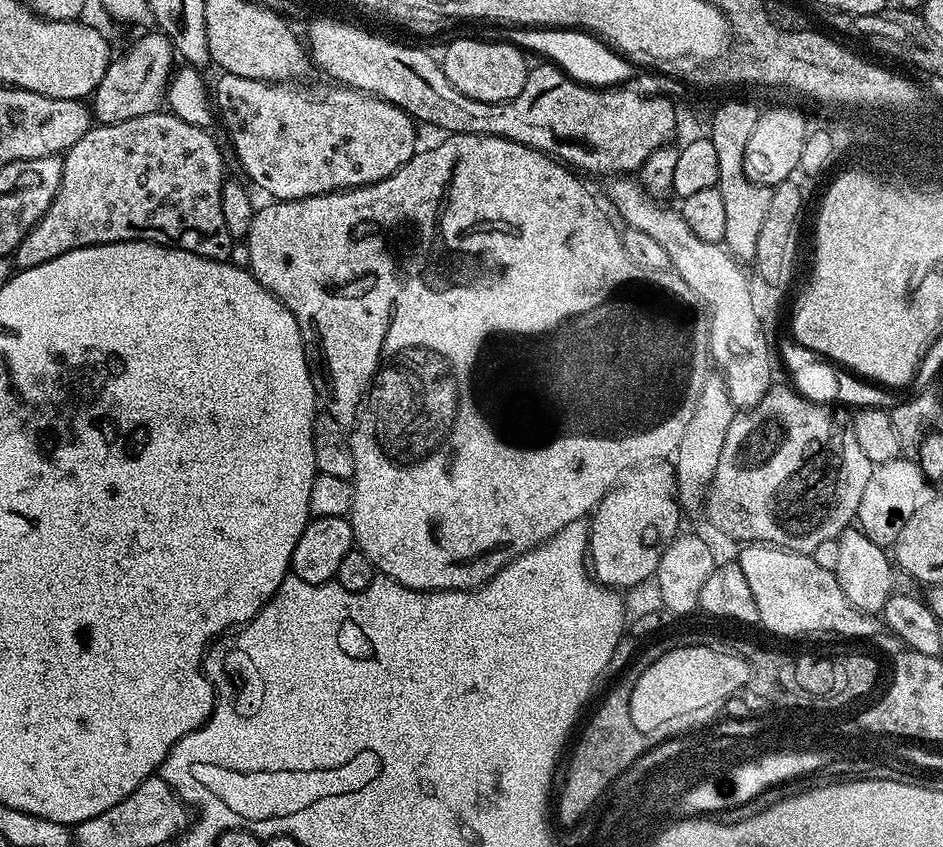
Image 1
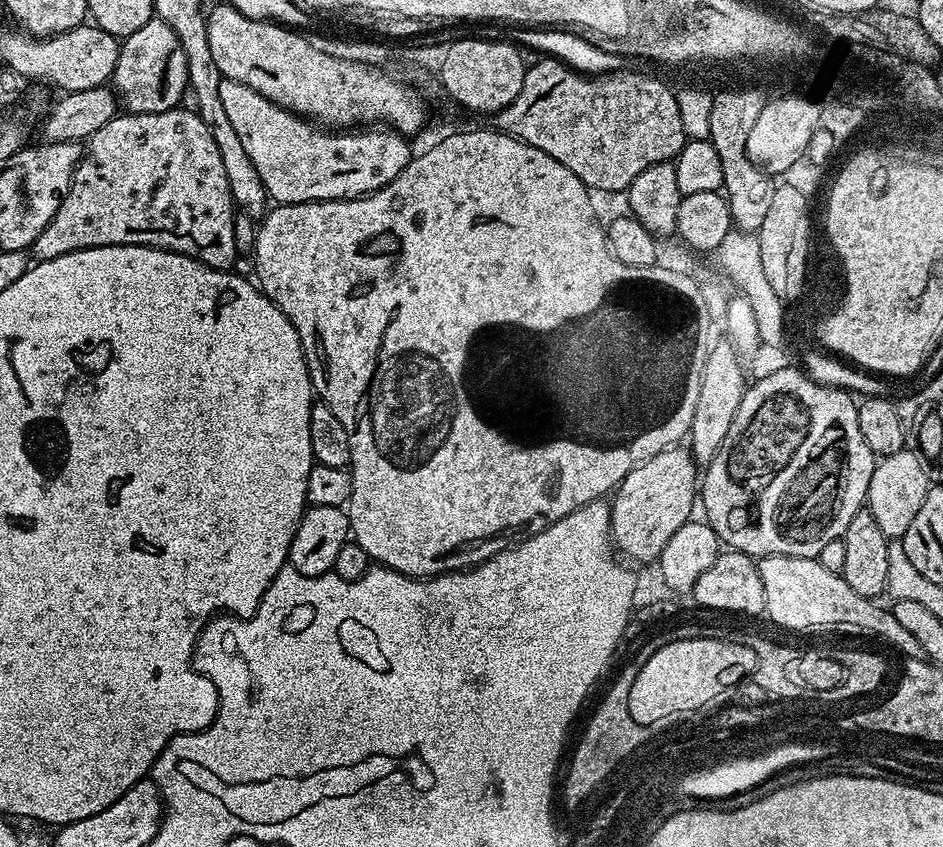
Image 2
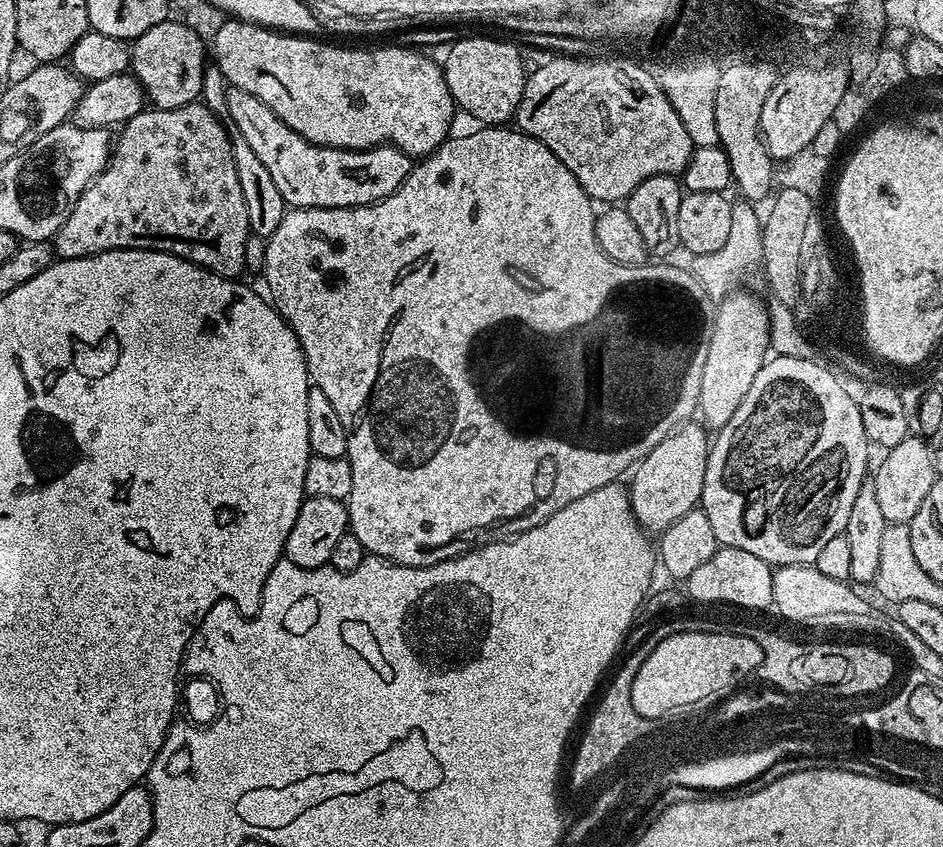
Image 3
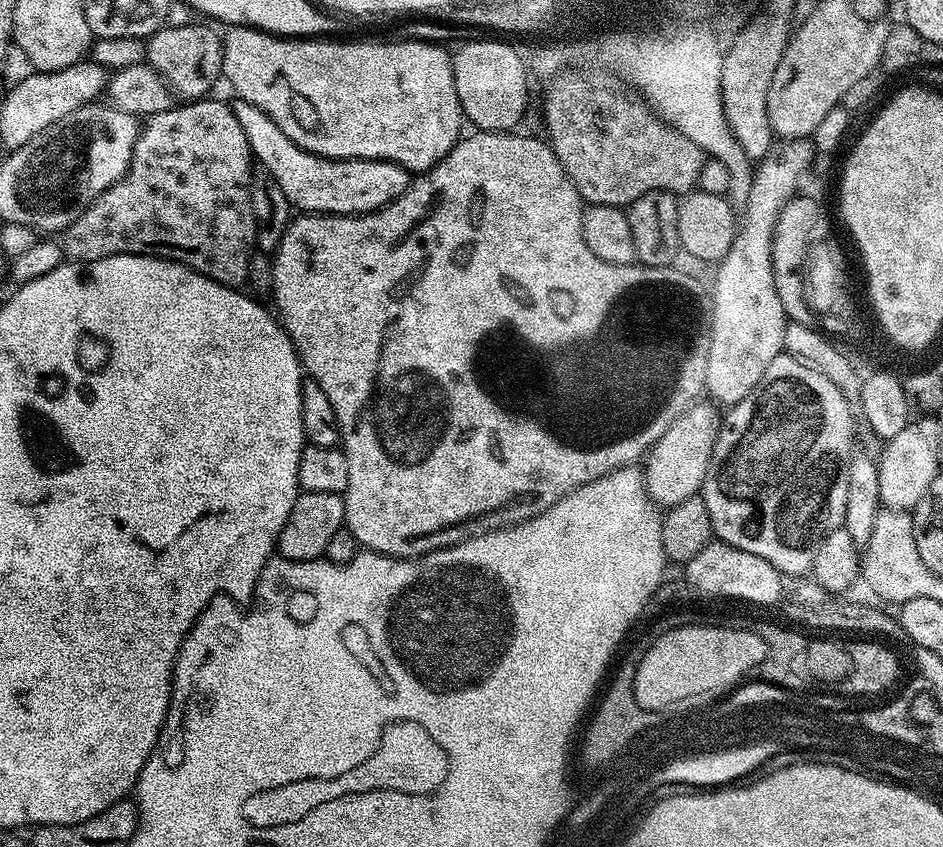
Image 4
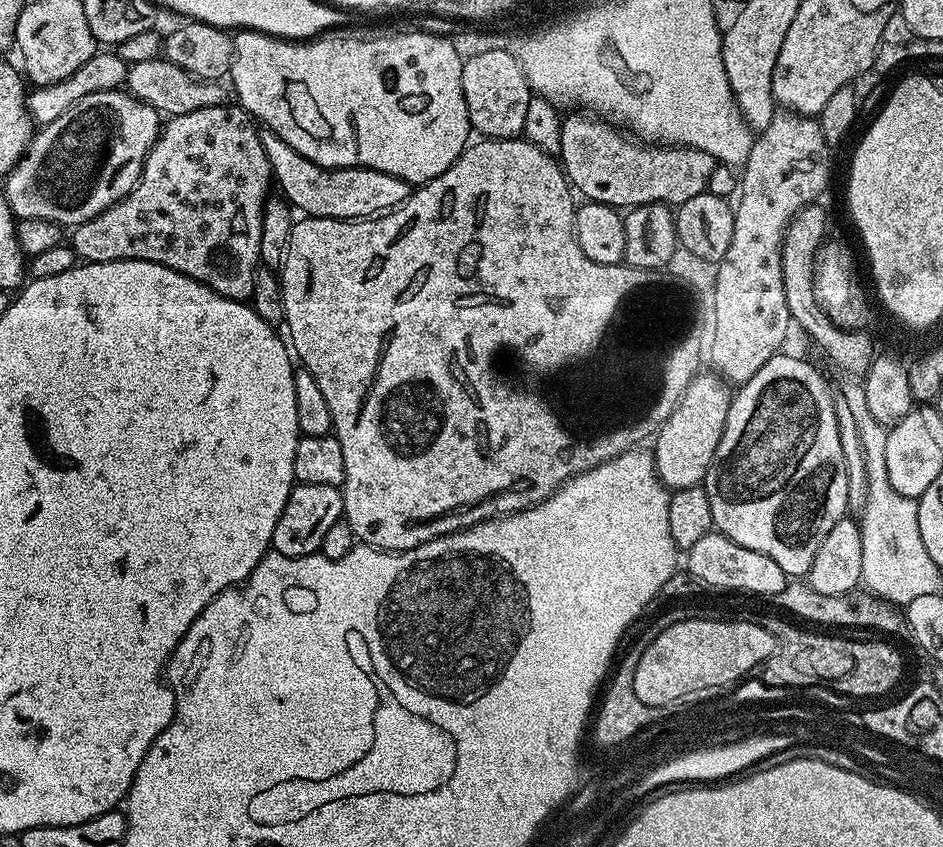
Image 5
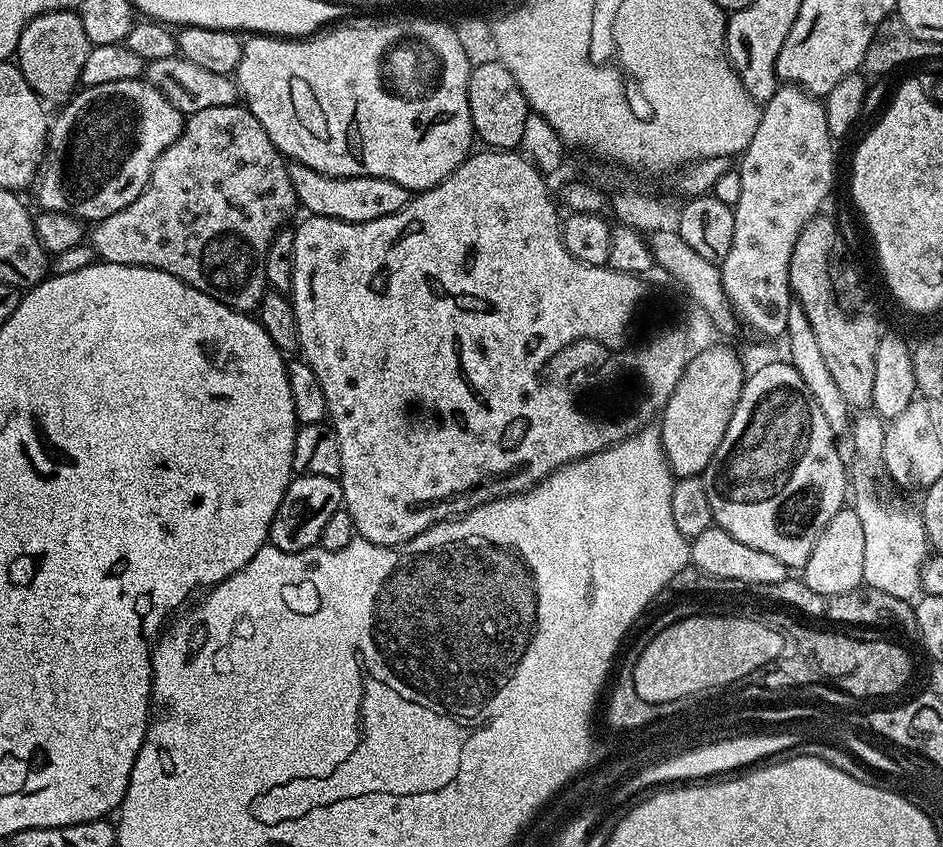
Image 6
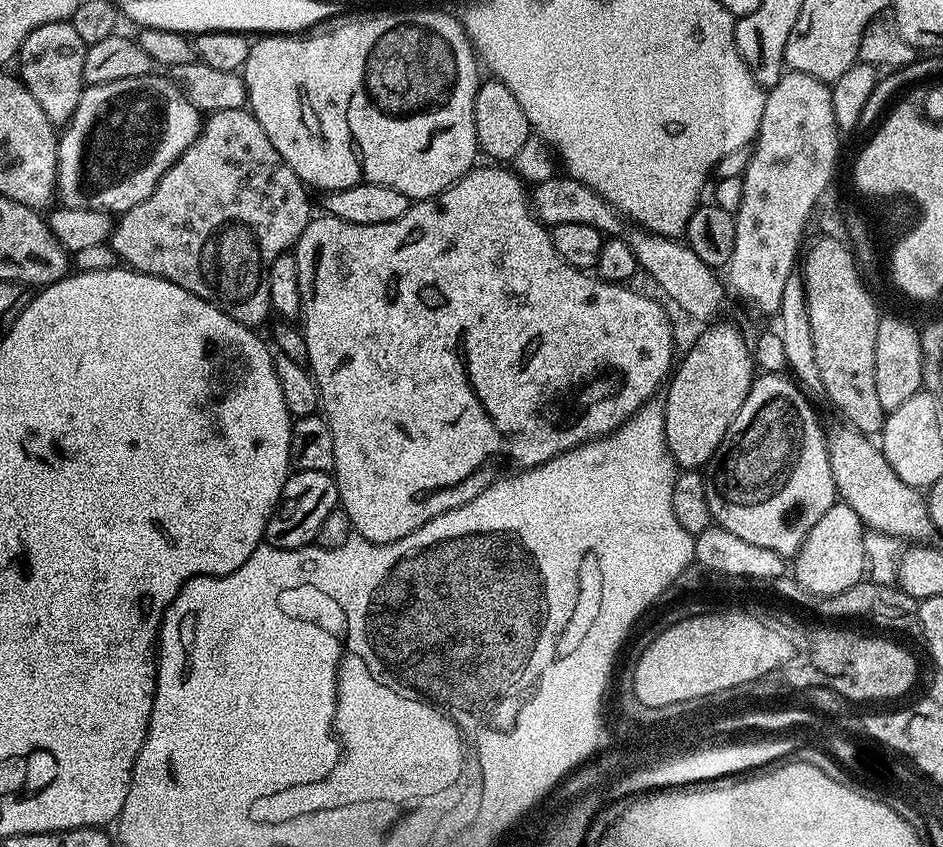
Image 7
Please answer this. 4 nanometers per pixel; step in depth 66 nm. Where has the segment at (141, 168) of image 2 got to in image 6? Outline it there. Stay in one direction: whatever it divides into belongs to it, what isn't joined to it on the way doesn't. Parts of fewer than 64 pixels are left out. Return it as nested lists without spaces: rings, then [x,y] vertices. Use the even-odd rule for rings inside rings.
[[[235,103],[230,106],[210,106],[210,110],[193,112],[185,119],[180,137],[174,142],[170,142],[170,146],[166,146],[164,153],[156,160],[156,165],[152,167],[152,173],[148,179],[148,185],[142,190],[142,194],[138,194],[138,198],[134,198],[134,202],[130,202],[130,206],[118,210],[118,214],[99,221],[93,227],[96,228],[93,232],[91,229],[91,246],[101,261],[110,264],[133,264],[143,268],[157,268],[166,274],[174,274],[174,278],[194,286],[194,290],[210,294],[218,302],[230,306],[236,312],[255,313],[269,287],[264,259],[270,250],[270,242],[278,229],[289,223],[288,219],[291,218],[292,211],[297,211],[298,208],[294,186],[290,186],[288,166],[289,161],[276,149],[274,142],[270,142],[270,134],[266,134],[266,130],[262,130],[262,122],[258,122],[258,118],[254,118],[254,114],[249,112],[247,107]]]

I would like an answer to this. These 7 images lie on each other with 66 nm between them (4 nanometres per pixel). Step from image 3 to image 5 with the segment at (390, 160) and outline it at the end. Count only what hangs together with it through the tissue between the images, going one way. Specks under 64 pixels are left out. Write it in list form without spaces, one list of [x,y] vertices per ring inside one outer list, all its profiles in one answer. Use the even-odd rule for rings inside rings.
[[[264,130],[260,141],[266,150],[266,158],[272,167],[279,191],[293,209],[301,208],[305,217],[321,216],[335,220],[366,220],[390,212],[408,201],[413,185],[407,184],[394,174],[369,168],[323,168],[310,158],[302,158],[294,146],[286,146],[278,134]]]

